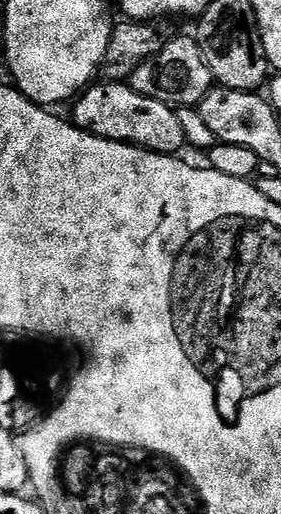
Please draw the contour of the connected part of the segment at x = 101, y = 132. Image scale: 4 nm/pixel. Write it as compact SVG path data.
M126 82L98 83L91 83L77 99L79 102L72 120L79 128L109 140L149 148L152 152L178 154L182 147L187 147L187 138L177 107L171 106L165 99L140 94Z

